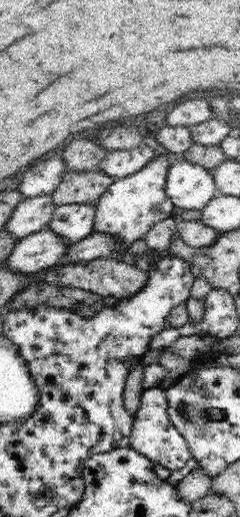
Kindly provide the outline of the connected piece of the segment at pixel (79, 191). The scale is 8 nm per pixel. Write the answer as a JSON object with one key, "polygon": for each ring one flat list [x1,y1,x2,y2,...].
{"polygon":[[69,167,52,196,57,205,96,202,115,180,116,177,103,172,98,167,91,170]]}

